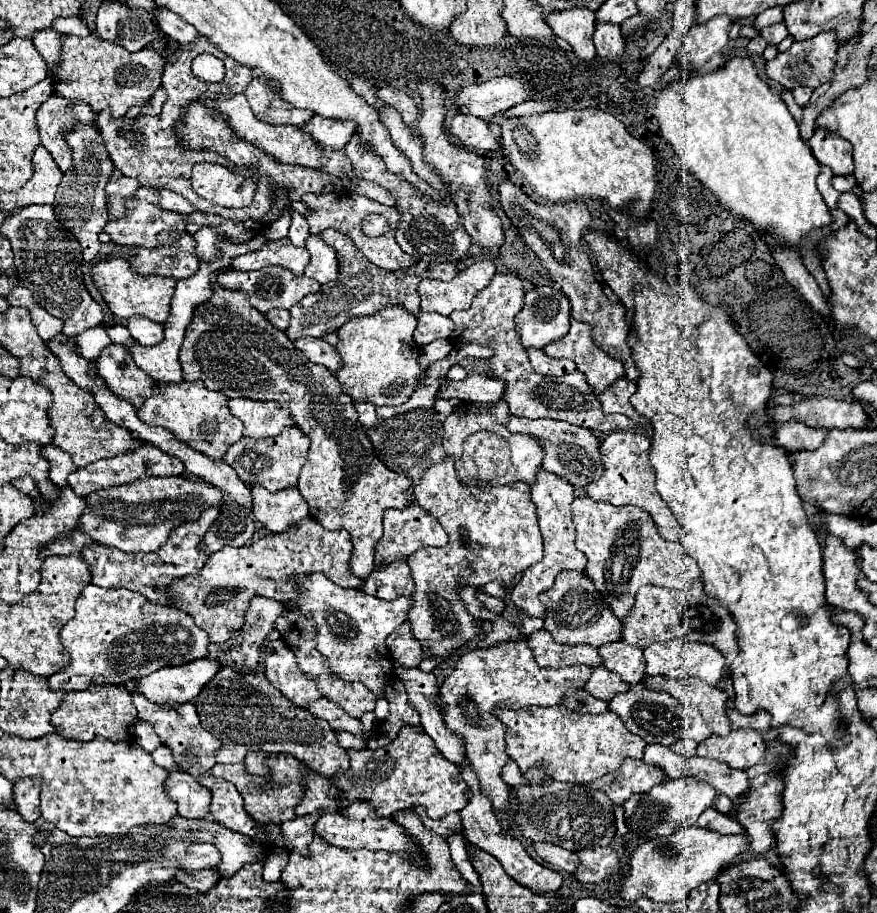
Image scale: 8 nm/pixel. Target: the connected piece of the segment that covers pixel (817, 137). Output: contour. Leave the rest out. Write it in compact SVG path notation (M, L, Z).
M816 128L814 136L808 140L808 144L810 144L816 160L820 164L830 166L834 174L840 174L840 176L850 176L852 174L854 162L852 162L850 142Z

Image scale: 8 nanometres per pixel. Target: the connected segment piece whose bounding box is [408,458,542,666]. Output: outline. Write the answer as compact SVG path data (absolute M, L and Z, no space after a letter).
M450 458L426 470L420 484L414 488L414 496L418 506L436 516L448 534L448 544L444 548L424 546L408 558L416 584L408 610L412 634L424 648L430 648L430 654L438 658L440 666L454 648L472 642L482 632L468 616L466 606L462 606L462 586L482 586L500 580L502 586L508 588L526 568L542 560L542 536L528 484L516 482L510 486L492 486L490 490L464 486L458 482Z

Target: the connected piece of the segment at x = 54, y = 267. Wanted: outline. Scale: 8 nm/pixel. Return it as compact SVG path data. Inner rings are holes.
M26 206L22 210L12 210L8 218L4 218L2 234L12 244L18 280L32 292L34 300L44 310L64 320L66 336L78 336L86 328L102 322L102 308L88 294L82 280L82 248L78 246L78 240L58 224L52 206Z

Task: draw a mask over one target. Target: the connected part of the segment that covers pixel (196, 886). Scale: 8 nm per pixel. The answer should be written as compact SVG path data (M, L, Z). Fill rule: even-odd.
M202 870L202 872L196 872L196 874L186 874L186 872L178 872L176 874L176 880L182 882L184 886L192 888L192 890L198 890L198 892L206 892L206 890L212 890L216 884L218 884L218 874L214 874L214 870Z

